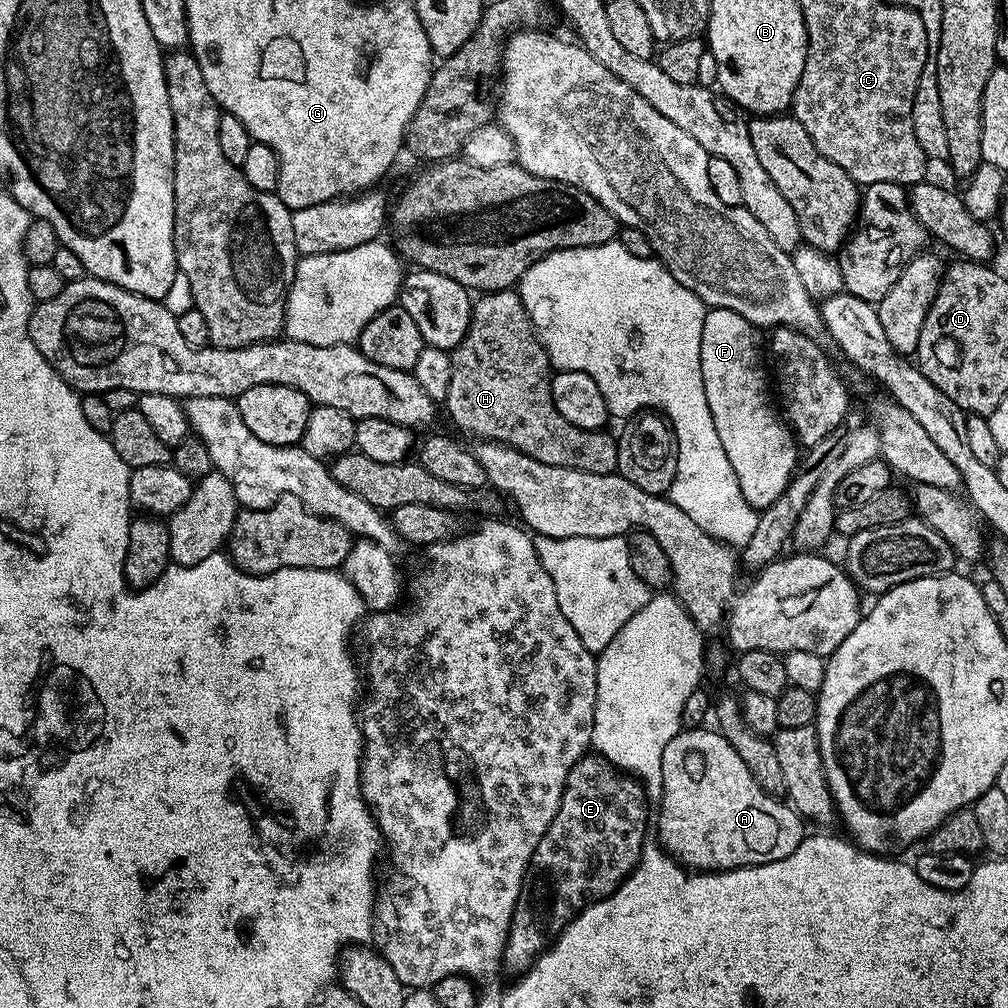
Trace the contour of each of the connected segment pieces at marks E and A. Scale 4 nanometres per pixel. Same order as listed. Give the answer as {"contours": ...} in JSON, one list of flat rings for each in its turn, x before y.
{"contours":[[[586,754,570,770,554,822,542,834,542,842,534,850,524,875,524,885,508,927,508,940,504,944,503,963,523,974,531,968,536,957,545,951,564,931,566,925,594,900,600,900,624,883,624,879,640,863,645,850,644,835,650,832,650,816,644,805,646,793,635,776,619,769,599,754]],[[701,726,699,728,684,728,674,738,670,738,666,750,662,750,662,792,658,797,660,803,660,817,655,817,654,828,660,831,659,843,665,852,674,860,679,860,685,868,698,872,728,872,732,868,749,868,750,866,758,866,766,862,778,862,782,858,786,858,790,854,794,854,794,850,798,850,798,846,804,841,806,835,806,821,791,803,785,802,779,795,770,793,763,788,754,778,754,774,750,772,750,766,746,766,746,762,742,762,742,754,738,754,738,750,734,750,734,746,730,746,730,742,726,742,726,738,721,736,719,731,713,730,711,727]]]}

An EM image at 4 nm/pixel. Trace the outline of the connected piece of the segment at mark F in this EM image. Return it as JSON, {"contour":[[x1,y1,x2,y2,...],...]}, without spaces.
{"contour":[[708,308,705,311,700,361,706,402,710,406,709,414,714,418,714,430,718,430,722,450,726,450,726,458,730,458,730,466,738,478,738,486,746,502,750,502,750,506,757,510,770,507,782,494,782,490,786,490,798,463,798,441,791,427,782,419,774,400,772,405,772,400,768,397,770,380,769,377,768,380,764,377,764,364,760,361,759,354,752,349,759,342,760,336,761,333,734,310]]}

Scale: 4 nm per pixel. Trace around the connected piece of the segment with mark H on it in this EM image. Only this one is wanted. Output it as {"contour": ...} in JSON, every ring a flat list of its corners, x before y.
{"contour":[[505,290,502,292,490,292,481,295,472,306,472,321,468,327,466,338,451,353,452,374,450,376,450,390,446,407,452,415,452,420,458,427,469,432,472,436,480,436,481,441,495,442,497,444,509,444,512,448,517,448,522,454,530,454,530,458,538,458,538,462,546,462,546,466,566,466,574,470,586,470,590,474,610,474,616,472,618,462,618,440,615,435,607,436,607,431,591,432,582,430,578,426,570,426,566,418,562,418,552,407,552,376,550,375,550,365,548,362,548,349,540,343,537,333,532,326,532,320,528,316,528,311,524,309,524,303,520,300,520,293,516,290]]}

